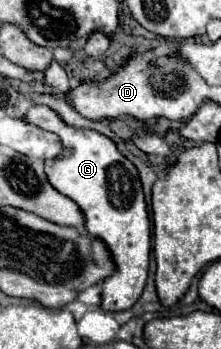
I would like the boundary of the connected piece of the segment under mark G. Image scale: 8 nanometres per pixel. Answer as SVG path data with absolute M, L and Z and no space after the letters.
M33 105L25 121L53 131L63 141L63 153L57 159L45 161L45 173L49 183L69 199L73 199L87 219L87 231L105 241L113 253L117 271L103 281L103 303L105 311L125 311L135 305L141 297L147 273L149 273L149 253L151 253L151 221L147 213L147 203L143 197L143 187L139 181L137 167L121 155L115 141L91 129L75 129L67 125L51 107Z

